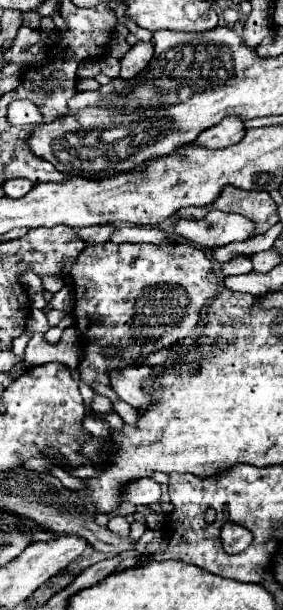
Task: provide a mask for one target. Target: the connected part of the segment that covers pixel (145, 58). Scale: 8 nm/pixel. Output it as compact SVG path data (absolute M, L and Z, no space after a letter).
M139 41L137 45L133 45L121 59L121 79L125 81L133 79L137 73L141 73L141 69L145 69L145 65L149 65L151 57L153 57L153 43Z

